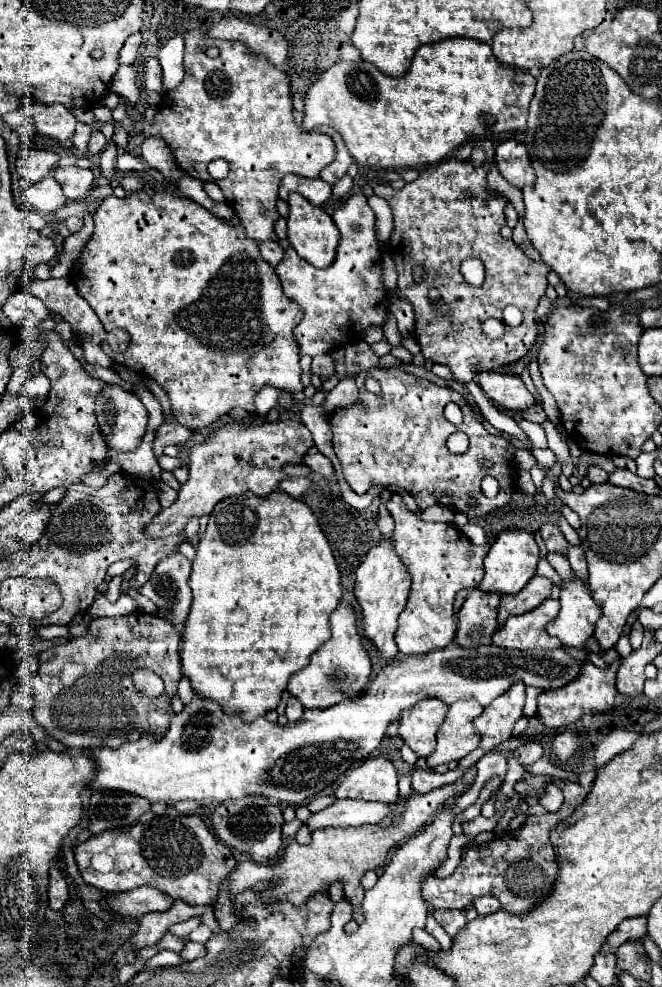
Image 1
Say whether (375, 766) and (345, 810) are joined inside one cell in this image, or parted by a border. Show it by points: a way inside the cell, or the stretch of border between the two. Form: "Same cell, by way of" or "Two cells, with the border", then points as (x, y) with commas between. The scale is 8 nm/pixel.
Two cells, with the border (336, 798), (347, 800), (382, 802), (386, 803), (386, 805), (393, 807)

